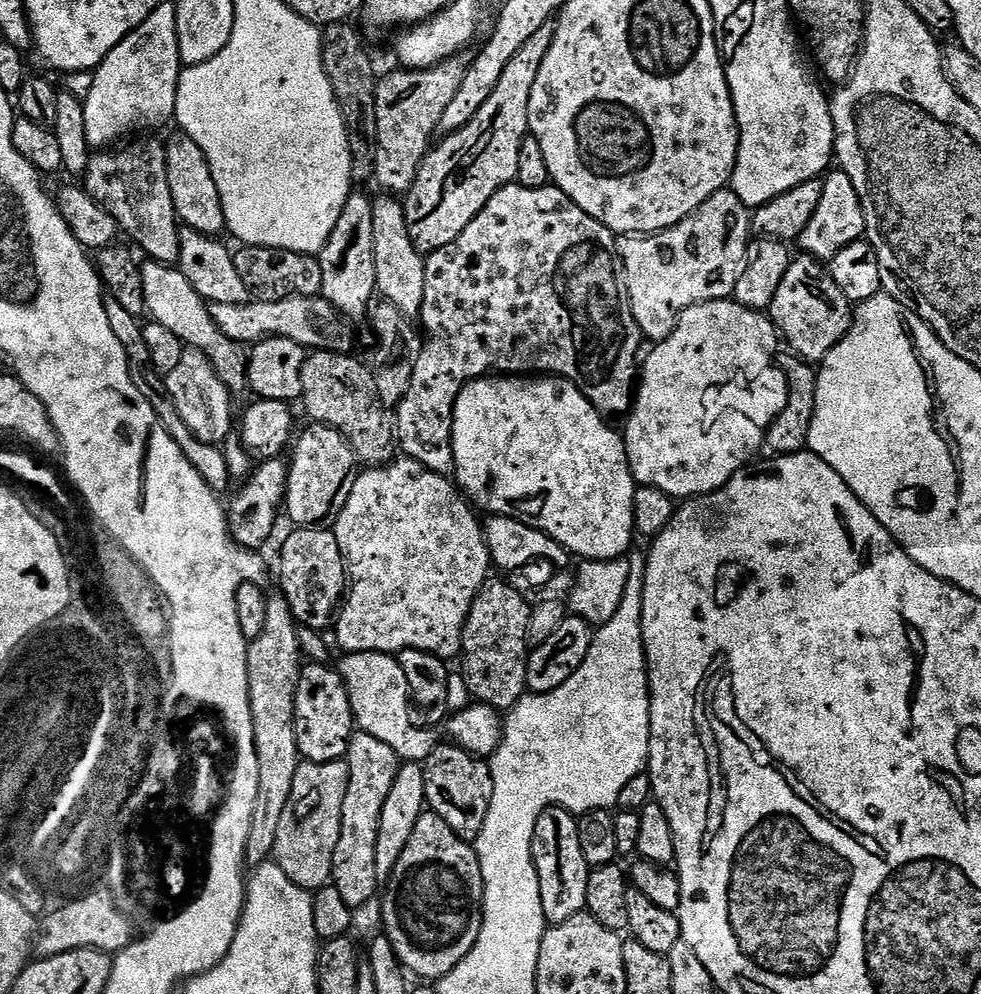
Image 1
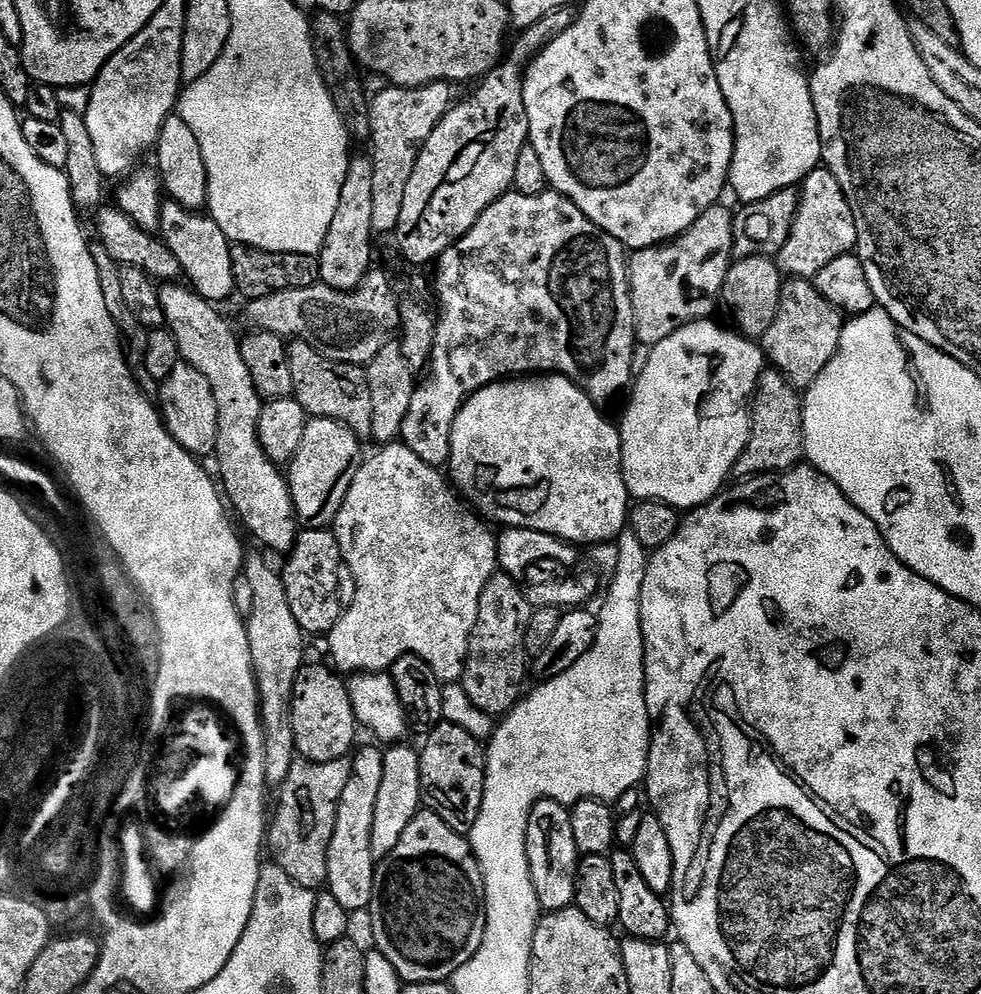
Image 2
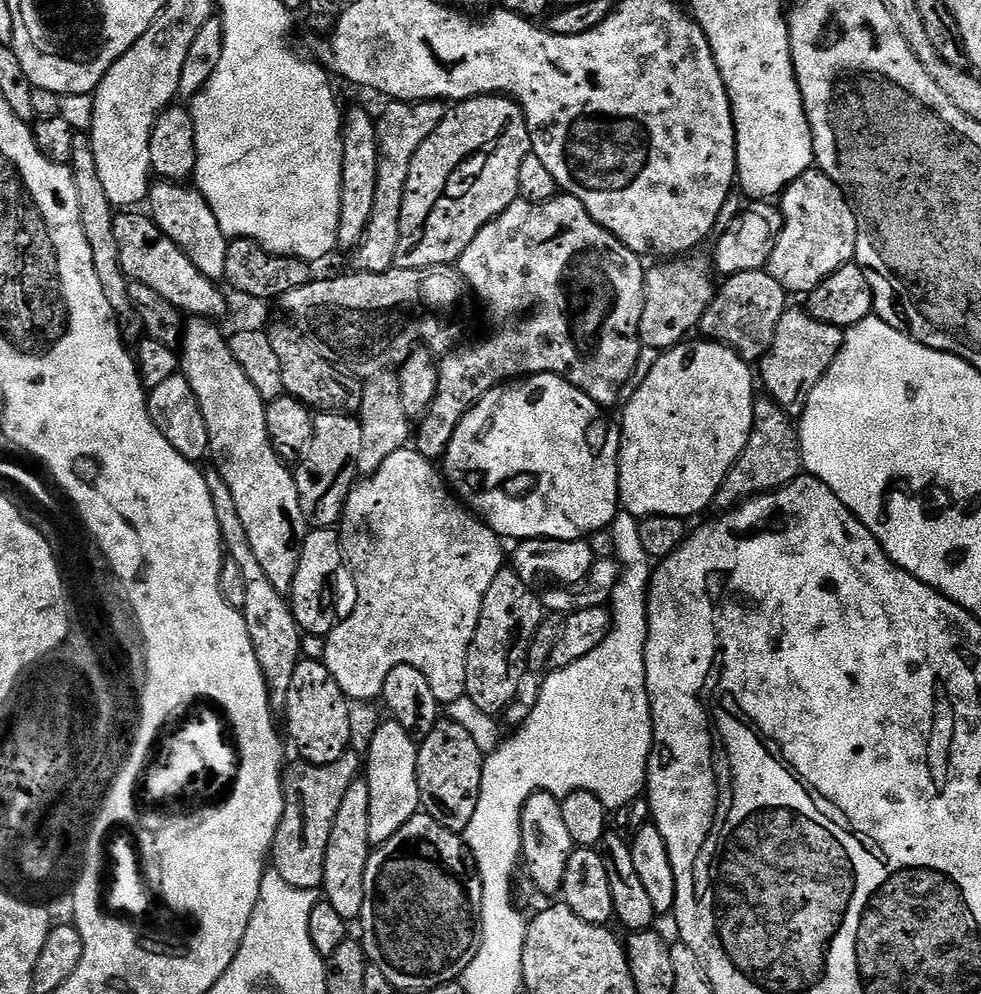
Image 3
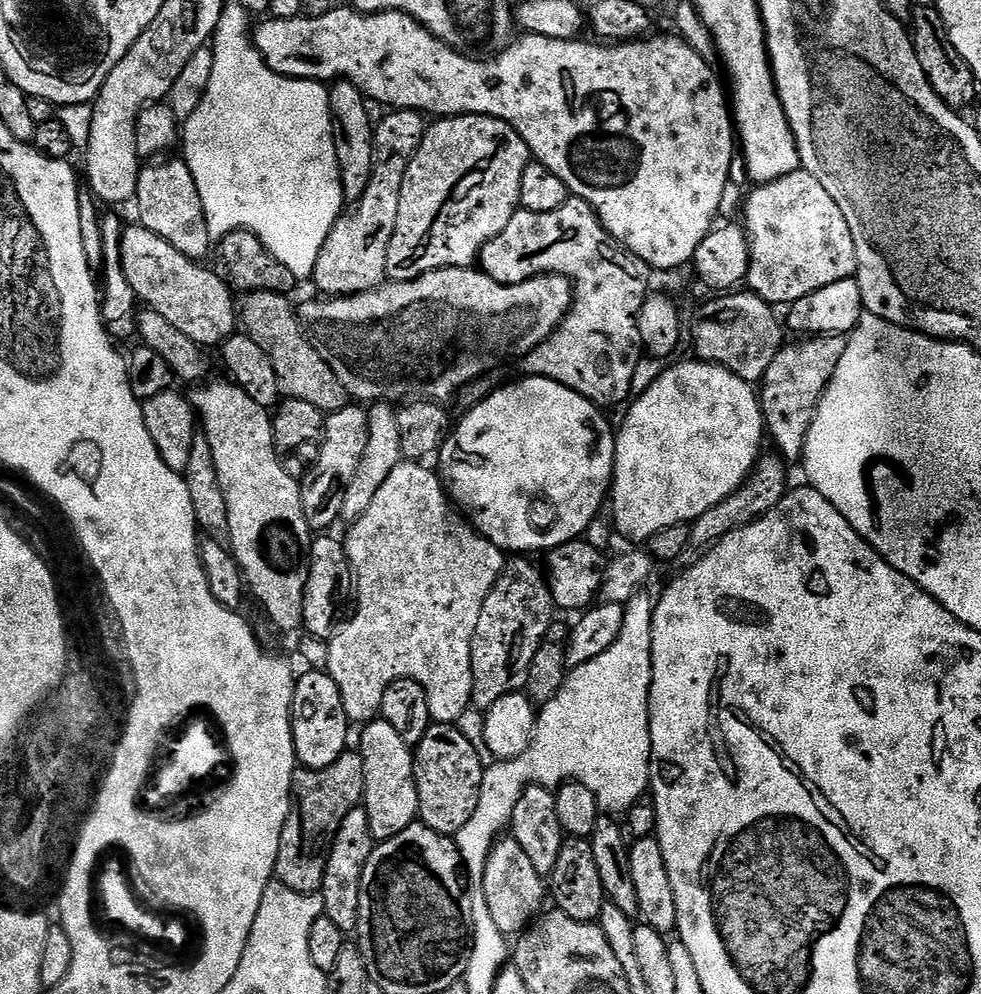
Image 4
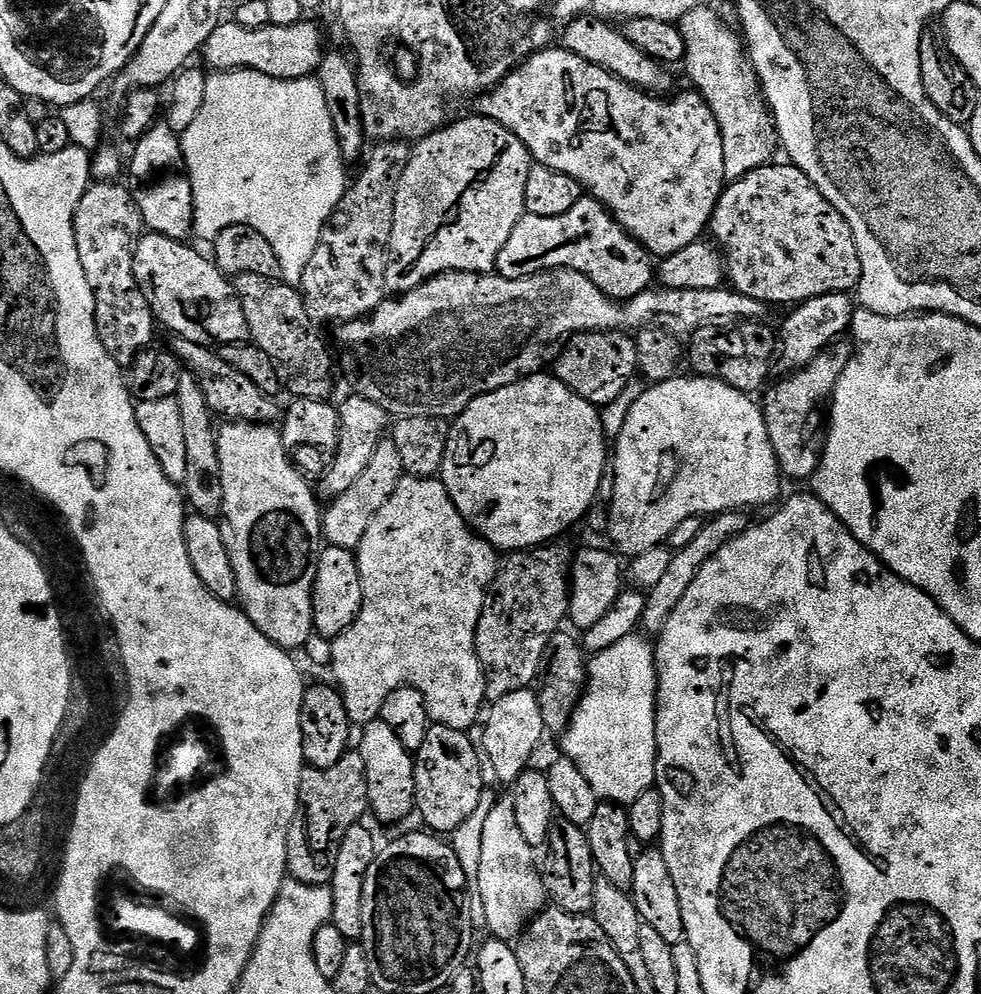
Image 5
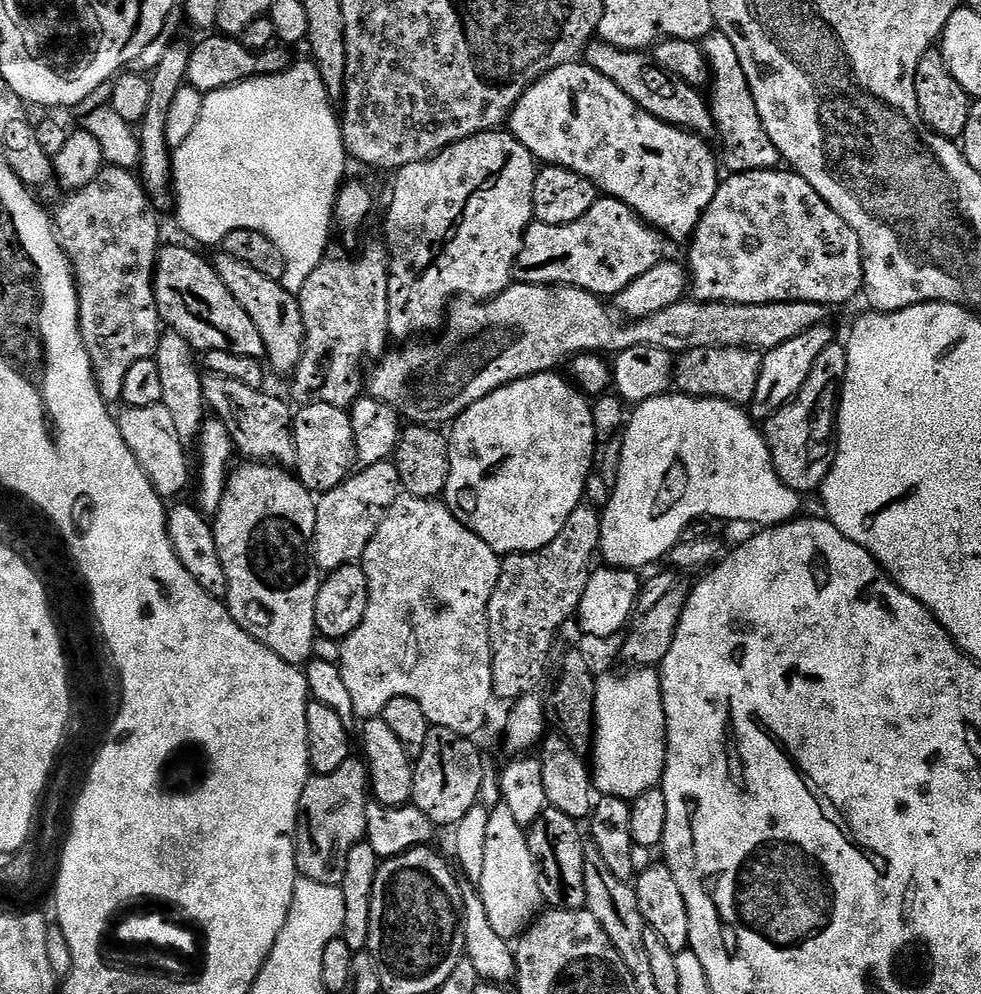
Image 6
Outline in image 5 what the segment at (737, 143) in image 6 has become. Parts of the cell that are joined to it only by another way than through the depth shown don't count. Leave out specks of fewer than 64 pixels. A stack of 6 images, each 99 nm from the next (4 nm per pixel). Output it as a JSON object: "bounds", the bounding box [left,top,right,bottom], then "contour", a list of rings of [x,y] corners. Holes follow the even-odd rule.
{"bounds":[678,4,779,183],"contour":[[[701,4],[694,11],[686,13],[678,21],[678,27],[687,50],[682,66],[686,68],[693,82],[691,85],[710,106],[718,122],[719,130],[722,132],[724,179],[727,183],[740,180],[755,169],[770,164],[775,159],[775,152],[779,149],[776,126],[767,108],[767,101],[760,90],[760,81],[756,71],[746,55],[746,46],[741,35],[737,31],[735,33],[729,24],[706,4]]]}

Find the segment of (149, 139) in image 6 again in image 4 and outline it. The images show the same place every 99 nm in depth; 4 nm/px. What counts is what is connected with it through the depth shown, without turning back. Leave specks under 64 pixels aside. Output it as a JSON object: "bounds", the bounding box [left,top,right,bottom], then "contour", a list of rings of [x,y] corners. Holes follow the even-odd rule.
{"bounds":[134,158,214,261],"contour":[[[160,158],[141,167],[138,190],[134,197],[135,203],[140,203],[139,223],[166,238],[166,242],[173,244],[191,260],[207,261],[208,251],[214,247],[214,241],[208,229],[203,200],[194,182],[194,174],[182,158],[168,159],[172,158]]]}

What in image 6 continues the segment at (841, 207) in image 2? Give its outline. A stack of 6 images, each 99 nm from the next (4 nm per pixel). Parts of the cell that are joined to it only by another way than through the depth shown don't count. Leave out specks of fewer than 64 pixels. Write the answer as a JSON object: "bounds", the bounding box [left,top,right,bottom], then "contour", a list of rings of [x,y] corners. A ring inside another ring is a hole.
{"bounds":[686,167,864,306],"contour":[[[779,167],[770,169],[758,169],[753,172],[737,172],[721,179],[720,189],[714,194],[714,202],[706,206],[702,218],[698,222],[695,234],[690,238],[688,248],[688,260],[686,267],[690,273],[690,296],[694,300],[722,302],[723,304],[773,304],[774,302],[814,302],[827,306],[834,304],[844,304],[847,300],[852,300],[856,295],[861,295],[864,288],[864,255],[858,242],[858,234],[850,230],[850,226],[844,219],[834,211],[802,178],[797,172],[783,170]]]}

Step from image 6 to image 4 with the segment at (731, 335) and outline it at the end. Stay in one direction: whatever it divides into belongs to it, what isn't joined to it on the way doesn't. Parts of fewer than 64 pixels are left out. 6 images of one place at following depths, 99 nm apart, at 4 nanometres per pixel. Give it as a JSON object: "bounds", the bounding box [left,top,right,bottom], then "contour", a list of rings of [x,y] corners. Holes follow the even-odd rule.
{"bounds":[298,267,574,402],"contour":[[[479,267],[466,268],[435,268],[433,272],[422,274],[413,280],[392,280],[372,288],[368,292],[359,292],[353,296],[333,296],[331,298],[319,298],[320,300],[308,300],[298,308],[298,315],[306,325],[307,331],[314,337],[315,343],[326,353],[329,361],[338,366],[340,381],[348,387],[349,393],[357,401],[411,401],[413,398],[421,400],[447,402],[446,400],[459,397],[468,385],[487,377],[487,372],[495,370],[499,364],[504,364],[508,359],[519,361],[521,358],[533,352],[538,346],[542,346],[554,334],[554,330],[566,318],[566,314],[574,303],[574,285],[566,276],[545,274],[535,276],[529,280],[523,280],[517,284],[499,284],[494,278],[490,278]]]}

